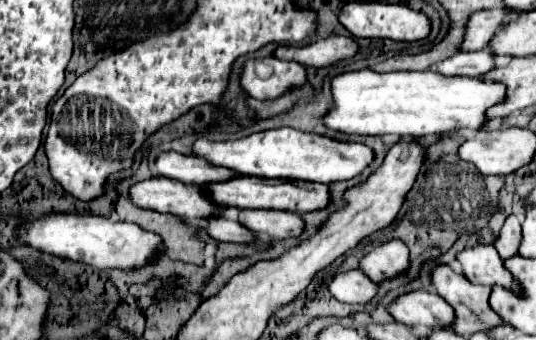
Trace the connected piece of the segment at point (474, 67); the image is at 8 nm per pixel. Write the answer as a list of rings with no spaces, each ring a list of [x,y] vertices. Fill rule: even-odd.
[[[487,50],[479,52],[459,52],[453,58],[437,62],[437,72],[445,76],[485,76],[491,68],[497,68],[495,56]]]

